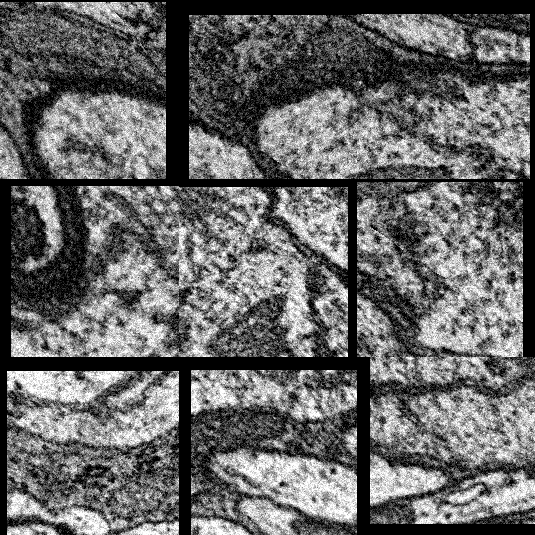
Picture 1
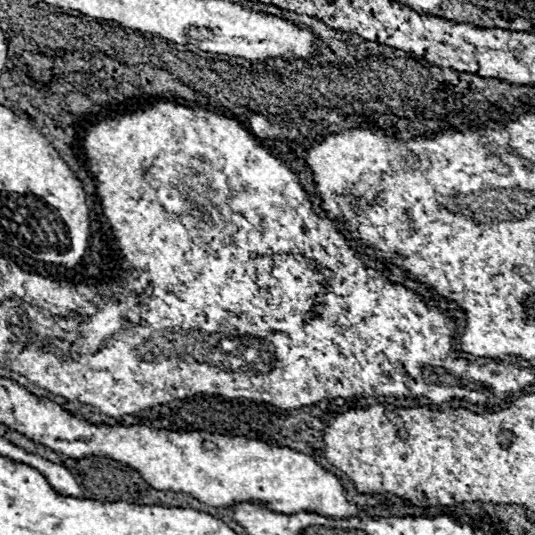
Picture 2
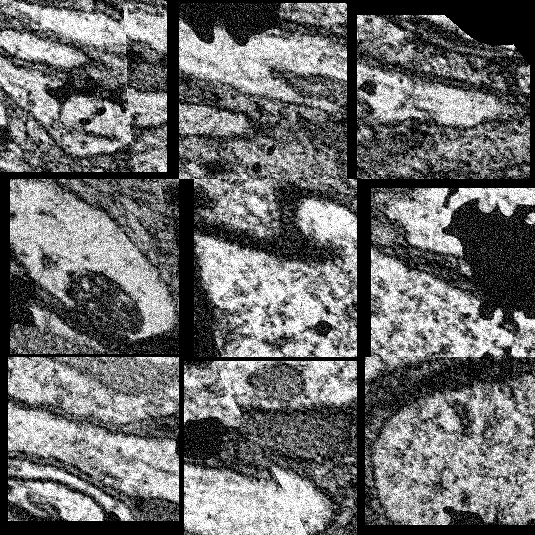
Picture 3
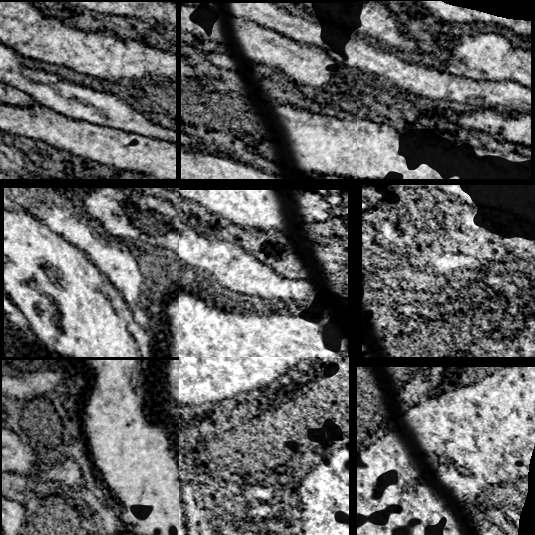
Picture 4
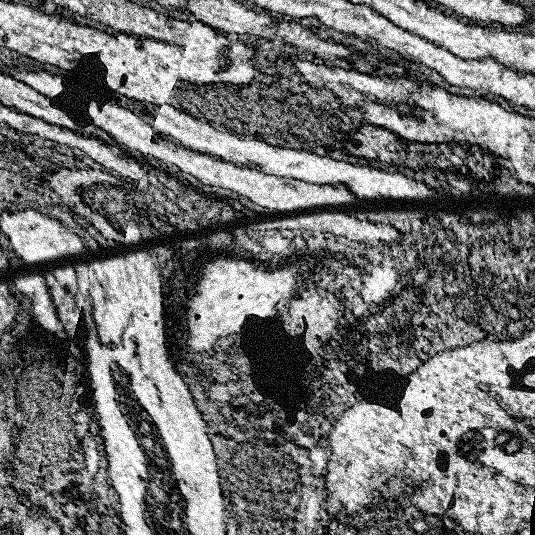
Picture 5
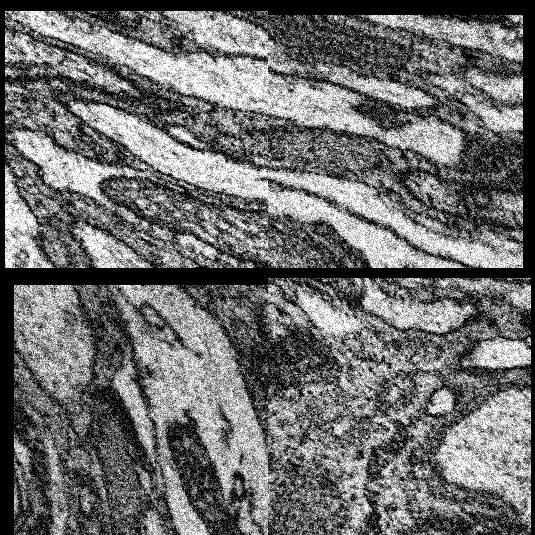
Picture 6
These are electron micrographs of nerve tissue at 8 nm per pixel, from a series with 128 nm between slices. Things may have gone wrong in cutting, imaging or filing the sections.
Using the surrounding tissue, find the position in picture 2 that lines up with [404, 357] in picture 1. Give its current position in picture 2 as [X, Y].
[397, 379]

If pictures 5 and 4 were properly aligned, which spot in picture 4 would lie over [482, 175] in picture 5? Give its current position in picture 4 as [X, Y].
[442, 212]

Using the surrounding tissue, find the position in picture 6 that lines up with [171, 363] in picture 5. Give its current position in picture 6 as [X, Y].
[246, 417]

